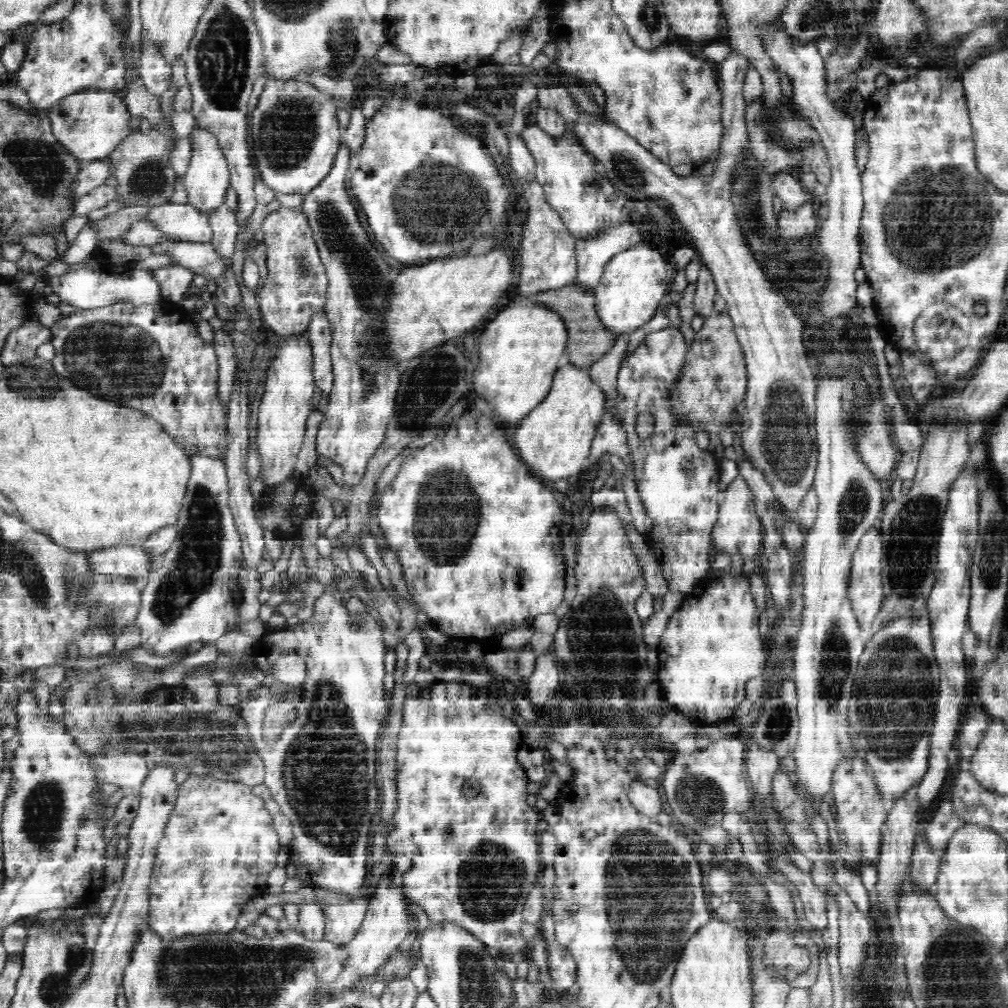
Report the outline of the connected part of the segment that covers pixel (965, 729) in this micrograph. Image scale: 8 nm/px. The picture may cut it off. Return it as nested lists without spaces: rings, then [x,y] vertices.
[[[982,702],[978,704],[978,708],[980,708],[980,712],[976,712],[974,718],[968,720],[968,722],[962,726],[960,736],[958,736],[958,742],[956,742],[956,750],[960,752],[962,760],[966,760],[964,766],[973,758],[978,743],[982,735],[985,734],[986,727],[989,727],[989,722],[993,718],[988,712],[982,710]]]

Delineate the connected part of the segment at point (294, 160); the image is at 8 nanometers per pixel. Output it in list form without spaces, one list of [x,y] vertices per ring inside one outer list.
[[[270,79],[265,82],[263,91],[252,114],[252,154],[258,162],[260,172],[268,188],[278,190],[278,194],[309,194],[318,184],[329,176],[339,152],[343,133],[338,125],[339,105],[334,97],[318,90],[306,80]]]

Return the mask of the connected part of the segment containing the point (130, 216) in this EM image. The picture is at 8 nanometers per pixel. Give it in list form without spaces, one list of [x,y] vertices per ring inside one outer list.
[[[128,206],[92,224],[97,226],[98,238],[117,239],[126,234],[134,222],[145,220],[150,212],[151,208],[148,206]]]

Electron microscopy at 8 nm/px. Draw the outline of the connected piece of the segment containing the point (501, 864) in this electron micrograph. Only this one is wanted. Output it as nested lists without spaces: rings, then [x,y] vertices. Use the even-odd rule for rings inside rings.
[[[440,681],[432,686],[421,687],[418,698],[406,699],[404,704],[403,721],[401,729],[397,735],[397,755],[396,755],[396,792],[397,805],[392,818],[387,822],[387,846],[389,852],[395,856],[405,854],[412,858],[411,868],[402,874],[402,889],[404,896],[409,903],[420,904],[431,925],[435,923],[456,923],[470,931],[478,940],[487,946],[487,951],[496,957],[497,952],[503,954],[514,954],[523,952],[528,955],[528,940],[520,932],[520,927],[524,923],[522,910],[524,909],[526,898],[532,887],[541,879],[540,858],[538,858],[538,848],[540,832],[538,831],[538,822],[541,820],[540,814],[536,814],[532,807],[528,806],[526,796],[526,786],[529,780],[524,774],[524,768],[516,762],[516,752],[520,750],[522,734],[518,726],[508,720],[502,714],[502,708],[490,700],[484,688],[470,686],[466,681]],[[466,782],[477,782],[476,788],[470,788],[462,793],[462,785]]]

